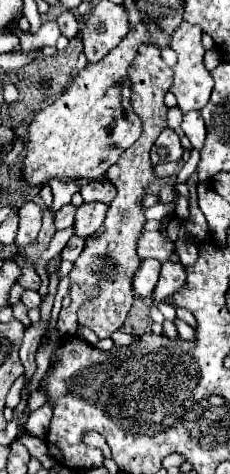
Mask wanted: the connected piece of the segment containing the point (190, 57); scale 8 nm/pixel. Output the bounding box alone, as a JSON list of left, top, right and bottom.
[171,23,213,113]

